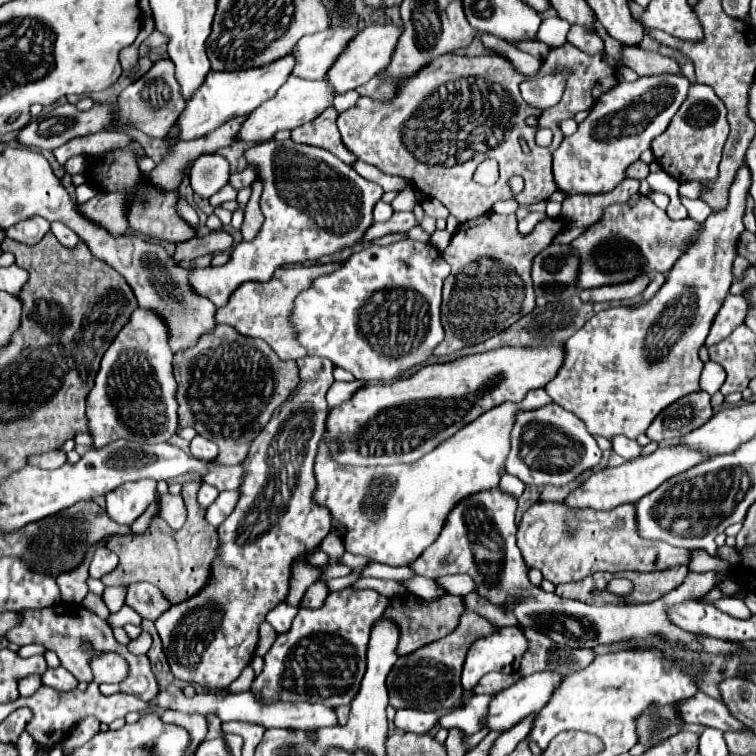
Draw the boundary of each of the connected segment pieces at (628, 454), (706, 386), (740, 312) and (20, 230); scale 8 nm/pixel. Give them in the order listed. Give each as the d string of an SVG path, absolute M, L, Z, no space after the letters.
M614 436L614 438L610 438L610 444L612 444L612 450L614 450L616 454L624 456L626 460L636 458L636 456L640 454L640 450L642 450L642 448L636 444L636 440L630 440L630 438L626 438L626 436Z
M708 360L704 364L704 370L702 370L702 376L700 376L700 386L704 392L708 394L714 394L720 390L722 382L724 382L726 374L724 374L724 368L712 360Z
M726 296L720 312L716 314L716 318L712 322L710 334L704 342L706 348L710 348L710 346L718 344L720 340L728 338L730 332L744 322L746 310L748 310L748 306L746 306L746 300L742 296Z
M34 216L34 218L28 218L28 220L14 224L14 228L8 228L6 236L12 238L12 240L26 242L26 244L36 244L36 242L42 240L42 236L48 230L50 230L50 222L40 218L40 216Z

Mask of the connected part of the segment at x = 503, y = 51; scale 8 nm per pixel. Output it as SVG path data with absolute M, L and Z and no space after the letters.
M482 34L480 40L482 40L482 44L484 44L486 50L492 50L494 54L506 58L514 66L514 70L518 70L526 78L534 78L540 72L542 60L540 58L534 58L534 56L522 52L522 50L518 50L514 44L508 44L504 40L498 40L496 36L490 36L490 34Z

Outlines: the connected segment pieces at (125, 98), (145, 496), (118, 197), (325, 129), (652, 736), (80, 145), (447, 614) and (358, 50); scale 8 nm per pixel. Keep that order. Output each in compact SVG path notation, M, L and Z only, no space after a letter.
M160 58L152 64L152 68L140 76L136 82L132 82L124 92L120 94L120 110L122 118L142 130L148 136L164 138L170 126L178 120L182 114L182 108L186 106L184 96L180 92L180 84L174 76L174 62L170 58Z
M136 480L126 482L120 488L106 494L106 512L118 524L132 524L156 498L156 482Z
M102 192L86 204L80 204L78 212L112 236L120 236L130 230L126 224L126 200L124 192Z
M330 106L320 116L316 116L314 120L294 128L292 130L292 140L326 148L326 150L334 152L340 160L344 160L348 164L354 164L356 158L350 154L350 150L346 150L346 146L342 142L338 126L336 126L336 118L338 118L338 112L336 112L334 106Z
M652 704L648 710L636 718L636 734L638 742L644 746L656 746L662 740L668 740L670 736L678 734L684 728L684 720L678 716L678 704Z
M96 132L90 136L78 136L68 140L64 146L56 148L56 160L60 164L64 164L70 156L76 154L86 154L92 158L98 158L100 154L108 152L108 150L116 150L116 148L124 148L130 144L130 136L126 136L124 132Z
M410 594L408 600L400 600L398 604L408 604L408 606L396 606L396 602L390 602L390 606L386 608L384 614L388 614L390 618L398 620L400 624L400 644L398 644L398 656L406 656L446 634L450 634L456 626L458 626L458 620L460 616L464 614L464 604L462 604L462 598L460 596L442 596L442 598L436 598L436 600L426 600L426 604L418 604L416 598Z
M372 24L372 26L364 28L362 32L358 32L354 36L354 40L350 40L346 44L346 48L342 50L342 54L334 60L334 64L326 72L326 82L334 90L334 96L340 96L340 94L344 94L348 90L358 88L360 84L366 84L380 70L384 70L390 64L390 56L394 52L394 46L398 42L400 32L402 30L396 28L396 26L392 26L392 24L384 24L384 26L382 24Z

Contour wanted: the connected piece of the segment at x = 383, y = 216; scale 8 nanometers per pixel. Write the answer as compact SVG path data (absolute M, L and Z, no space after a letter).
M376 202L376 206L374 206L374 220L376 222L382 222L382 220L388 220L390 216L392 216L392 206L390 204L386 204L386 202Z

